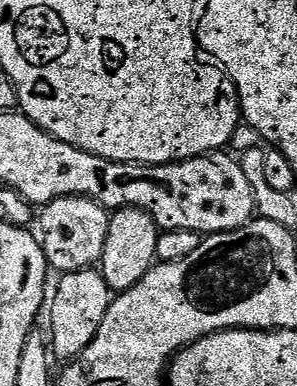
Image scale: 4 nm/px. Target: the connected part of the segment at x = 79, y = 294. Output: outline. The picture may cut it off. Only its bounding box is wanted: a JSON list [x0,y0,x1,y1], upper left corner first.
[50,268,114,360]

